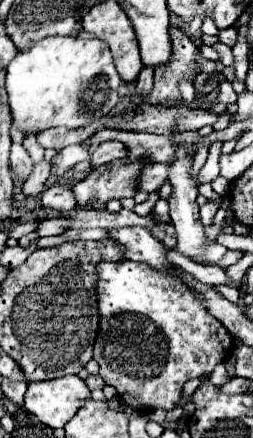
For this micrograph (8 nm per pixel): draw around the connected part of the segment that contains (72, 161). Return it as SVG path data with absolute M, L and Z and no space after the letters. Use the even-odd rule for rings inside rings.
M77 142L77 144L71 144L67 148L63 148L59 152L59 158L57 158L57 164L53 166L51 174L53 176L63 176L63 172L83 160L89 158L89 144L87 142Z

